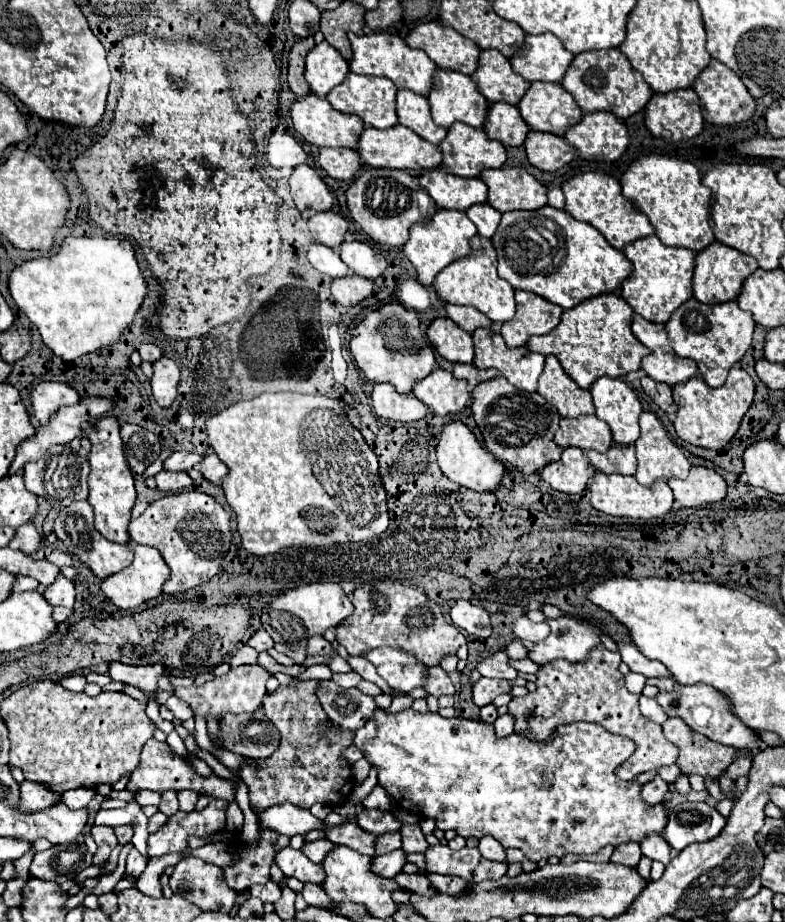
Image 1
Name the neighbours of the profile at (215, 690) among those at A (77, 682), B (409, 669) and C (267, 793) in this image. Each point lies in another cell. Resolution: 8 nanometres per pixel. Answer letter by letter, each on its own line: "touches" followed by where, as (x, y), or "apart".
A: apart
B: apart
C: touches (262, 701)

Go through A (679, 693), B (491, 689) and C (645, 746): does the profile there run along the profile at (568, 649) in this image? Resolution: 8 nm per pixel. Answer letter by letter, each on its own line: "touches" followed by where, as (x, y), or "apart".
A: apart
B: apart
C: touches (568, 659)

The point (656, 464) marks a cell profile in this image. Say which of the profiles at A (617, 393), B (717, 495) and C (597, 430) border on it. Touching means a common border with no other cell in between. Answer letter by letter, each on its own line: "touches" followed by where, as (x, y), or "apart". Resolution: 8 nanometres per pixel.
A: touches (639, 428)
B: touches (681, 478)
C: apart

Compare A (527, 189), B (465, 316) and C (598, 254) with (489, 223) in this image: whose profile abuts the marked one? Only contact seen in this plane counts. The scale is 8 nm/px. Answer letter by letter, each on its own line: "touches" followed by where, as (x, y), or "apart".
A: touches (494, 207)
B: apart
C: touches (498, 225)

